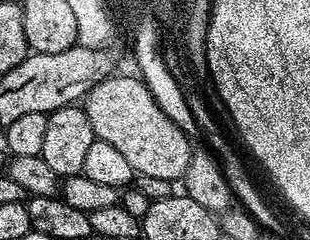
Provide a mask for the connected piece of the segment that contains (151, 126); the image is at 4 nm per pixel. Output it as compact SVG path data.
M141 77L105 78L87 92L84 109L94 129L94 137L108 140L132 164L135 175L157 176L177 183L190 166L191 139L161 111Z

